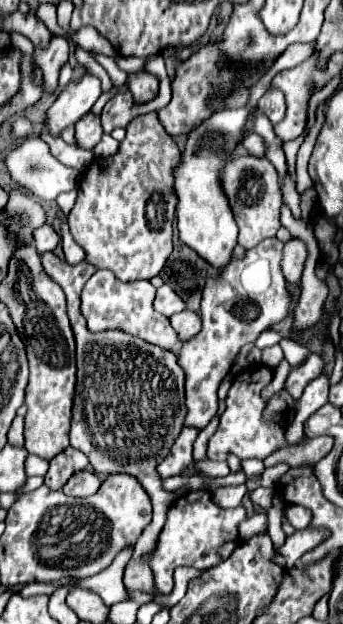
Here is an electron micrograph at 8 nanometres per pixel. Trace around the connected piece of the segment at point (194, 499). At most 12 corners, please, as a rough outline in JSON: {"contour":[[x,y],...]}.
{"contour":[[206,489],[170,507],[150,563],[158,591],[176,565],[206,569],[240,541],[242,505]]}

